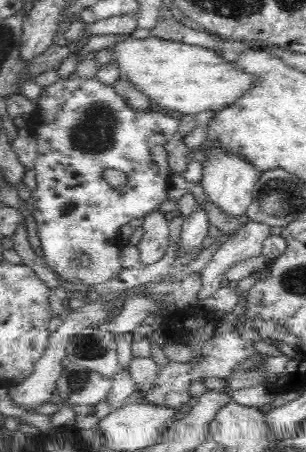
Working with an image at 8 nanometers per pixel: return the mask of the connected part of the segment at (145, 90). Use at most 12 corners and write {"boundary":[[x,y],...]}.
{"boundary":[[168,39],[114,45],[120,77],[177,116],[219,112],[255,77]]}

